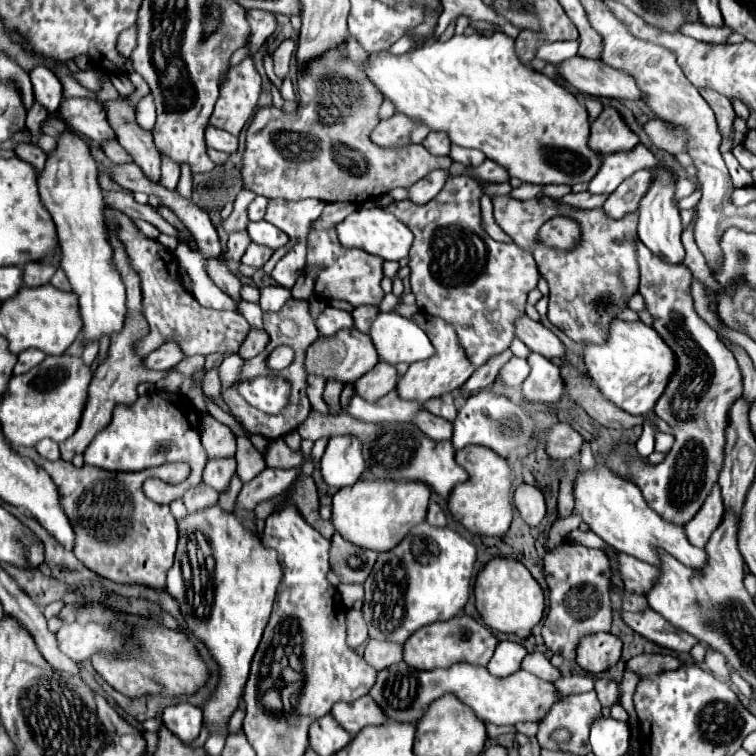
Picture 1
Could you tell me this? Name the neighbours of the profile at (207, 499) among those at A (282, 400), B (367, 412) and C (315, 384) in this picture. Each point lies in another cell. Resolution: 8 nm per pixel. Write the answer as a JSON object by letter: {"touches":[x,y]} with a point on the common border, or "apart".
{"A":"apart","B":"apart","C":"apart"}

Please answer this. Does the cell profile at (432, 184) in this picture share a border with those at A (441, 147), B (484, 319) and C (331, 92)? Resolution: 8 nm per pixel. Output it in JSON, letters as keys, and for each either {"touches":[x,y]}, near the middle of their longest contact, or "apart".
{"A":"apart","B":{"touches":[433,197]},"C":{"touches":[427,174]}}

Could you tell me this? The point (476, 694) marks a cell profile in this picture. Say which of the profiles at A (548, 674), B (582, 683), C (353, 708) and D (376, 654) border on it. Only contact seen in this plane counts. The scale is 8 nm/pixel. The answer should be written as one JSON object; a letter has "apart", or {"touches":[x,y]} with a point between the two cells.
{"A":{"touches":[536,676]},"B":{"touches":[556,689]},"C":{"touches":[378,705]},"D":{"touches":[389,666]}}

